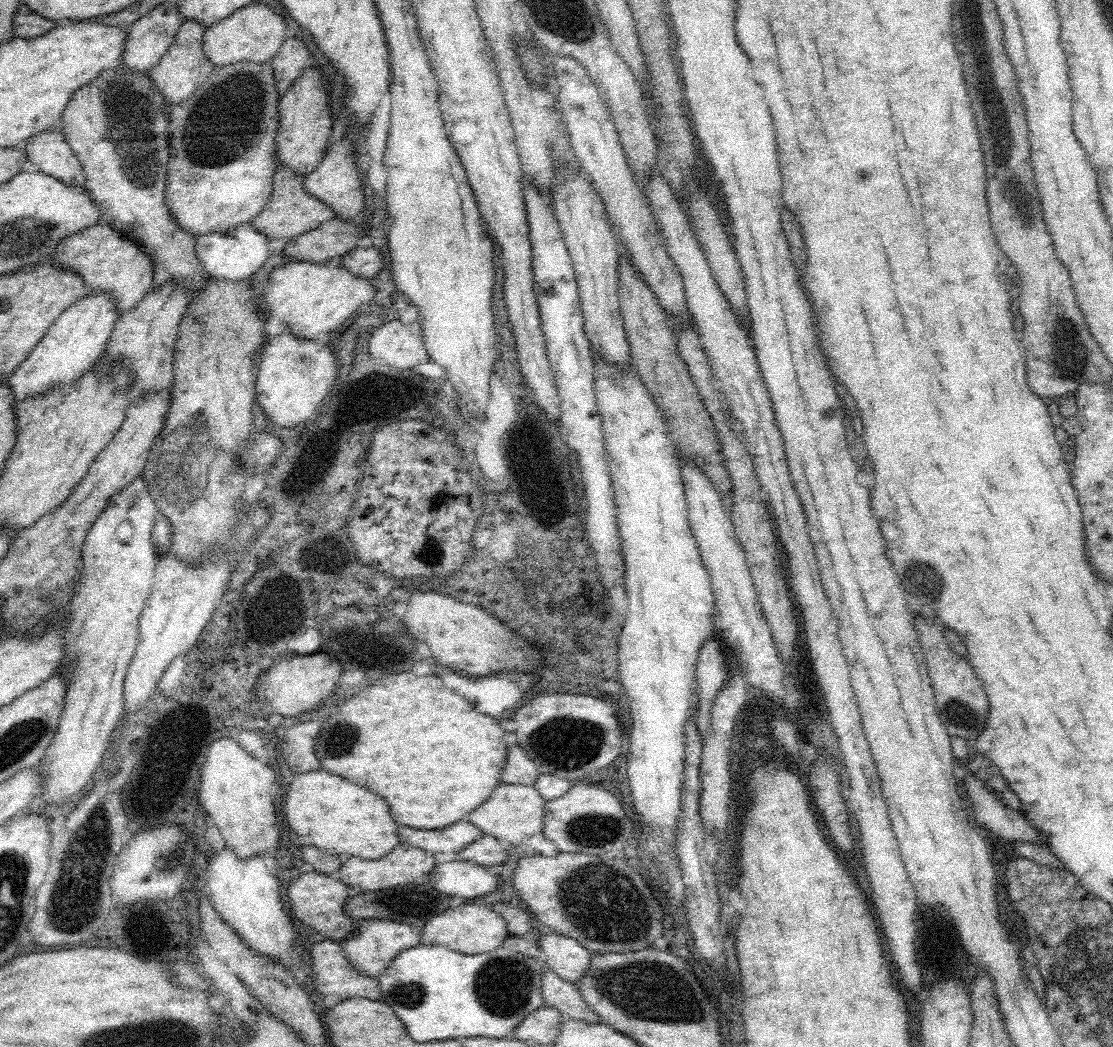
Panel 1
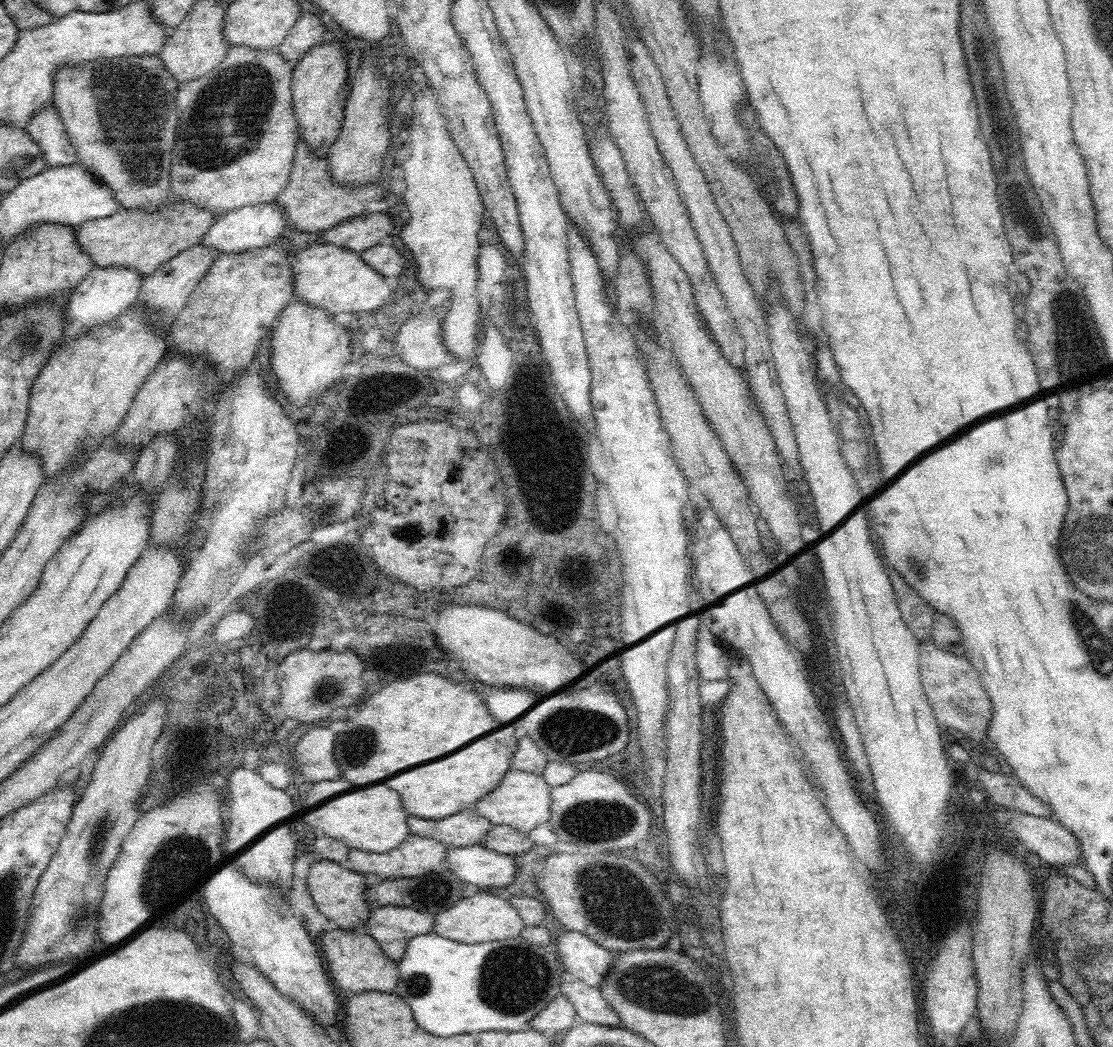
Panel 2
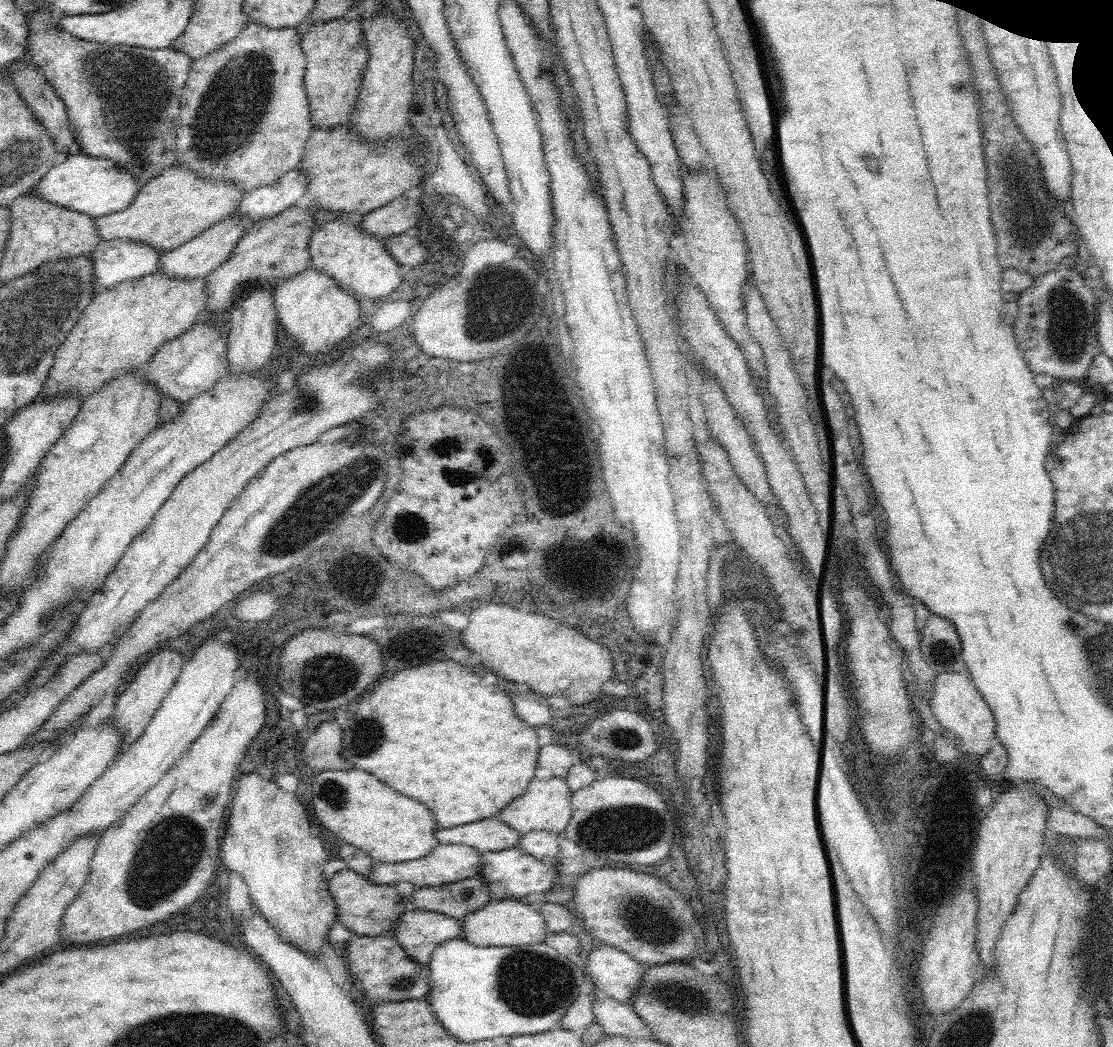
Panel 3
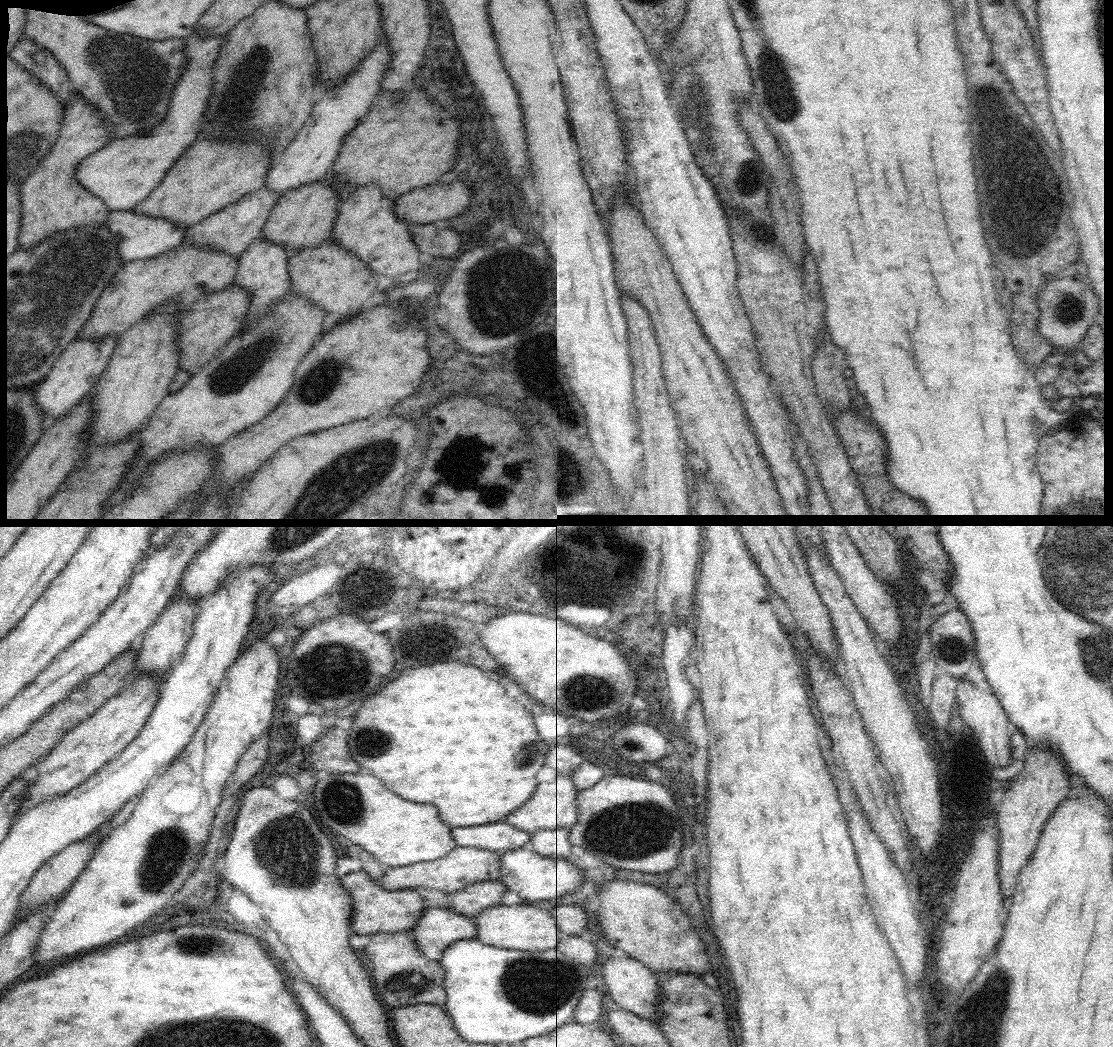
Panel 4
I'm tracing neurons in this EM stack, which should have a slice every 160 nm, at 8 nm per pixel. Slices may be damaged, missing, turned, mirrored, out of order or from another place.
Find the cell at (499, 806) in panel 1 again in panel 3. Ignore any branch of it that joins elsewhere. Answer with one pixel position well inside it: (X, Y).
(545, 806)

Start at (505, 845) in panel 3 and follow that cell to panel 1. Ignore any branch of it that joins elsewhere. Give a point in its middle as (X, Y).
(451, 840)

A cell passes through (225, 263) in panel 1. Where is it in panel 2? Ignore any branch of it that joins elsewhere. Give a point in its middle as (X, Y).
(256, 226)

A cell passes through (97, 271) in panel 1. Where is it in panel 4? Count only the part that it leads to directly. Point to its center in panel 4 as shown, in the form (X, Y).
(212, 174)

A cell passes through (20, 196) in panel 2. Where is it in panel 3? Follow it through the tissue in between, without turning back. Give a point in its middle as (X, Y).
(96, 187)

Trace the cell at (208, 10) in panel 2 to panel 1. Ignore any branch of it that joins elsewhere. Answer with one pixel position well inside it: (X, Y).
(183, 70)

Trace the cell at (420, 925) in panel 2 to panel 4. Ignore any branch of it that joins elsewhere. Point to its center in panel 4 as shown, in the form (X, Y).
(438, 928)

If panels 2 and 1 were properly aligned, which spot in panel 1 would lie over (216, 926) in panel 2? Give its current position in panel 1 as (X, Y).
(223, 939)

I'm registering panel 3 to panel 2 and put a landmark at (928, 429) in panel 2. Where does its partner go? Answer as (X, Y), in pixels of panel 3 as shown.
(911, 417)

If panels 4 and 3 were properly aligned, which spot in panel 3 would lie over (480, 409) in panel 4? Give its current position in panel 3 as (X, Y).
(476, 414)

